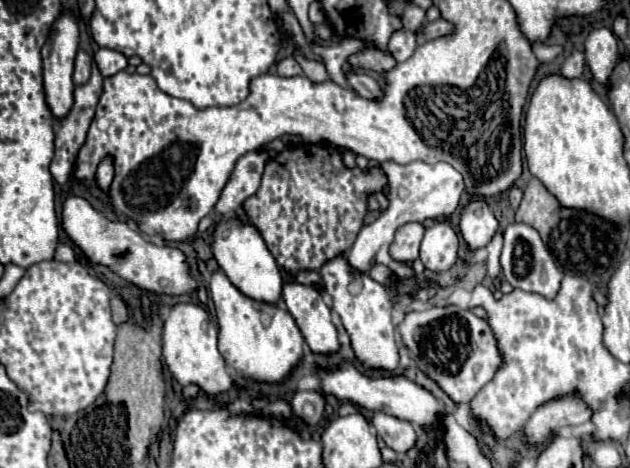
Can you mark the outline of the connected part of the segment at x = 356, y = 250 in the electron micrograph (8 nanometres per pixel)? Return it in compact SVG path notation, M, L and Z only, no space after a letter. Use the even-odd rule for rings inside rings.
M370 161L369 164L381 166L389 176L389 208L382 212L373 224L367 224L361 228L355 244L347 252L347 262L351 268L355 268L363 274L369 274L369 268L374 264L384 264L402 279L414 279L415 274L409 266L403 266L403 264L397 264L391 260L389 246L393 242L399 226L403 226L407 222L423 222L425 218L451 216L451 212L457 208L461 192L463 192L461 174L447 162L437 162L437 164L411 162L411 164L401 166L395 162Z

